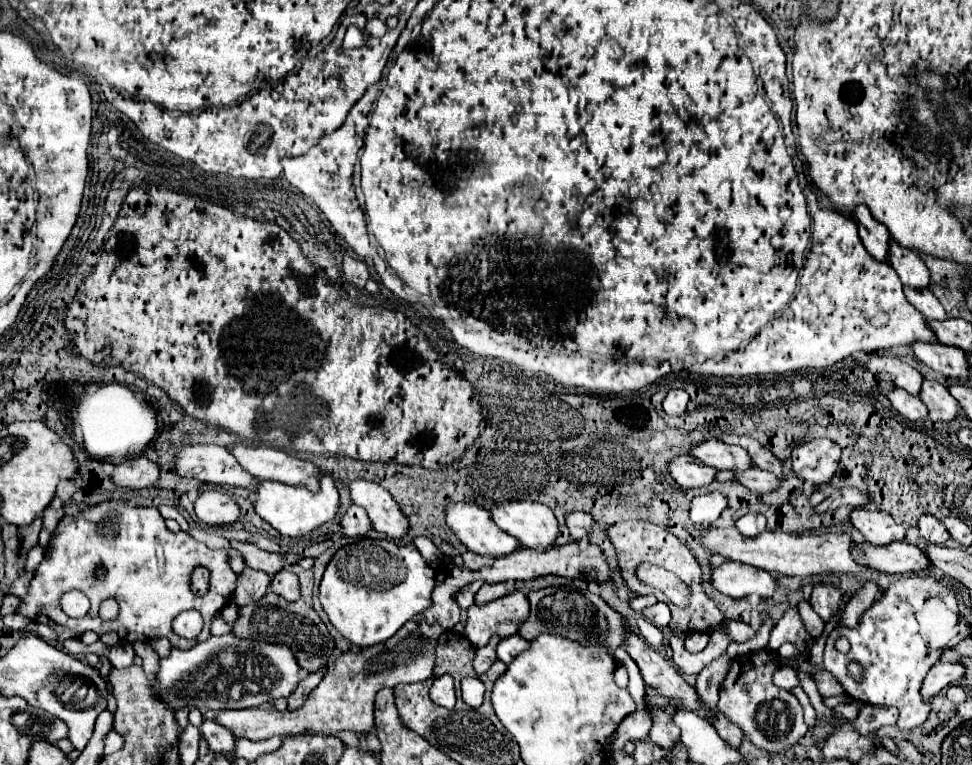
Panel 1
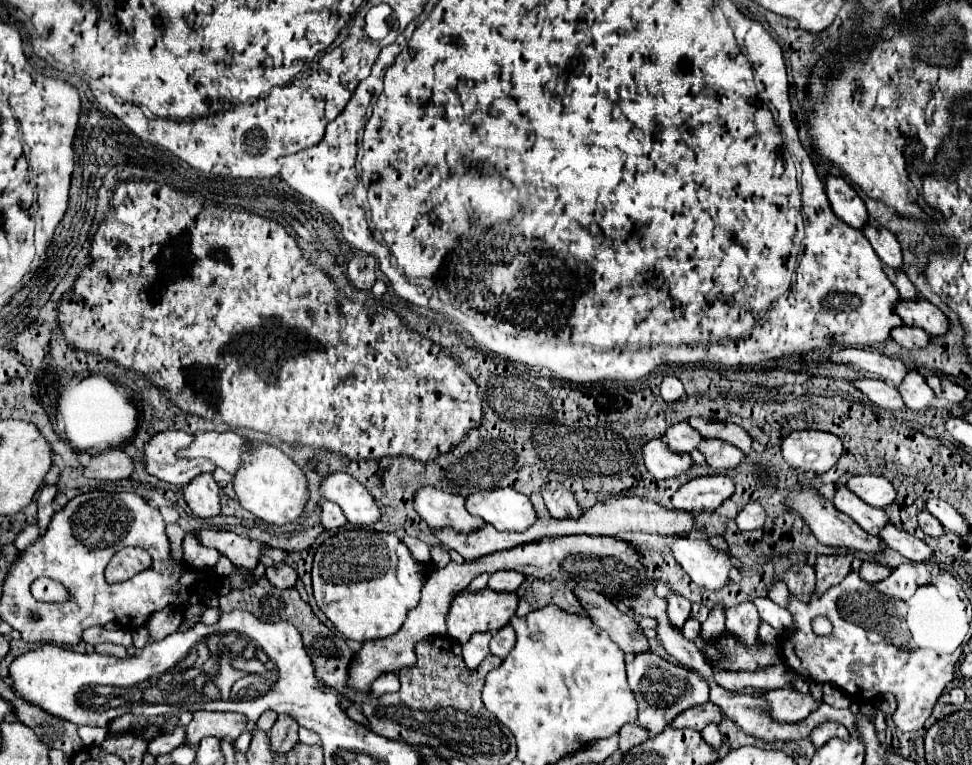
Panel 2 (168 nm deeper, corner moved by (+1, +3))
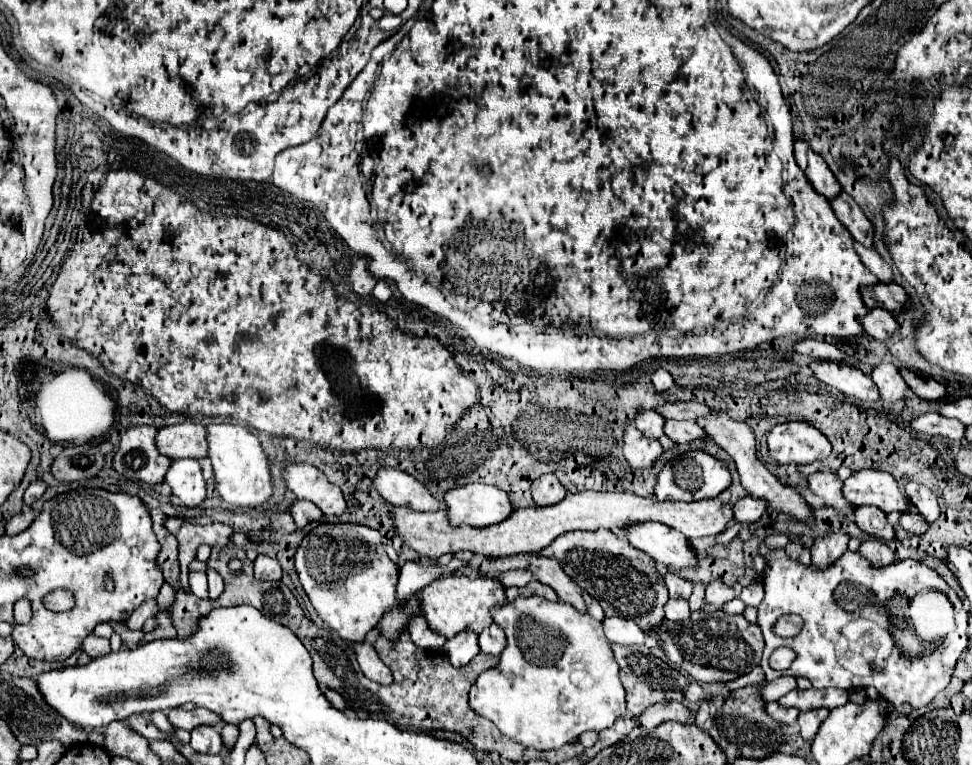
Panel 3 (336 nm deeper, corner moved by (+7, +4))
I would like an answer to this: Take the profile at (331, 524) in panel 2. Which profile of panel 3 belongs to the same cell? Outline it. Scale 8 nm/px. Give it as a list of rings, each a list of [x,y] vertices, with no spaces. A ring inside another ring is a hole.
[[[295,501],[289,511],[299,529],[307,525],[317,525],[323,521],[323,511],[315,503],[309,503],[309,501]]]

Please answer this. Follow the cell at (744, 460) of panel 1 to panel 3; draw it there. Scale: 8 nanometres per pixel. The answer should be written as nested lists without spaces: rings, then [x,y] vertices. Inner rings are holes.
[[[641,411],[641,413],[635,417],[633,425],[635,425],[645,437],[649,437],[649,439],[659,439],[659,437],[665,435],[665,431],[663,431],[663,427],[665,427],[665,417],[659,415],[657,411]]]

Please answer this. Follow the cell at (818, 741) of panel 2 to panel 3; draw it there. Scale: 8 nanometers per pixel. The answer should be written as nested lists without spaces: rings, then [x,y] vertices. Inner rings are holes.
[[[817,709],[817,711],[807,711],[807,713],[801,713],[797,723],[801,727],[801,735],[805,741],[813,741],[815,733],[819,731],[821,723],[829,717],[829,711],[827,709]]]

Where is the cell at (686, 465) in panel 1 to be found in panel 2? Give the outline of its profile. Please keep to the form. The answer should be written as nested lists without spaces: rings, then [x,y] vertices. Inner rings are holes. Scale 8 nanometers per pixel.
[[[653,438],[653,440],[645,442],[641,446],[641,452],[643,452],[645,468],[657,480],[675,478],[675,476],[687,472],[689,466],[693,464],[689,454],[685,454],[685,452],[671,452],[667,448],[667,444],[663,442],[663,438]]]

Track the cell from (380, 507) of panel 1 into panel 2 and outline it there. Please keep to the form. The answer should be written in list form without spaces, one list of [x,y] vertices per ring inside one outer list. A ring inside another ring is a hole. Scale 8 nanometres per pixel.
[[[327,474],[319,486],[321,498],[339,504],[351,524],[369,526],[379,520],[379,508],[373,496],[349,474]]]

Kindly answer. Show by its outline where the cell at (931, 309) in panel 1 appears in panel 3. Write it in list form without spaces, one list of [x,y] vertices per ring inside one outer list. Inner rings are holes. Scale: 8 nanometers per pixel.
[[[855,243],[855,249],[857,249],[863,265],[865,265],[873,275],[877,275],[881,283],[893,283],[893,271],[891,271],[891,267],[883,261],[883,257],[881,257],[875,249],[861,247],[859,243]]]

